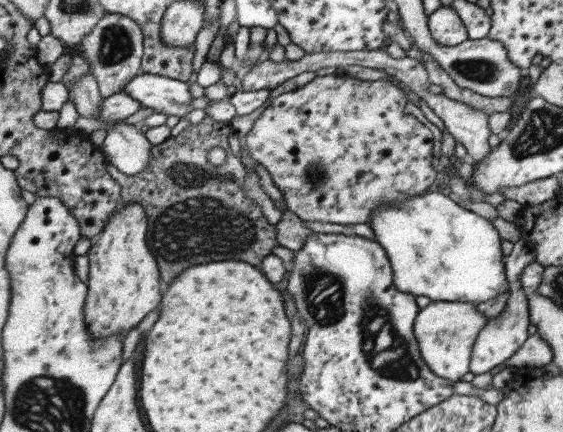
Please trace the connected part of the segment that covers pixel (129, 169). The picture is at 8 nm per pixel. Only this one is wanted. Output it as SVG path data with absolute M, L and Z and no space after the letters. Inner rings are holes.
M112 122L107 125L101 151L107 161L120 172L127 175L139 173L149 161L149 148L144 133L135 129L132 124Z

